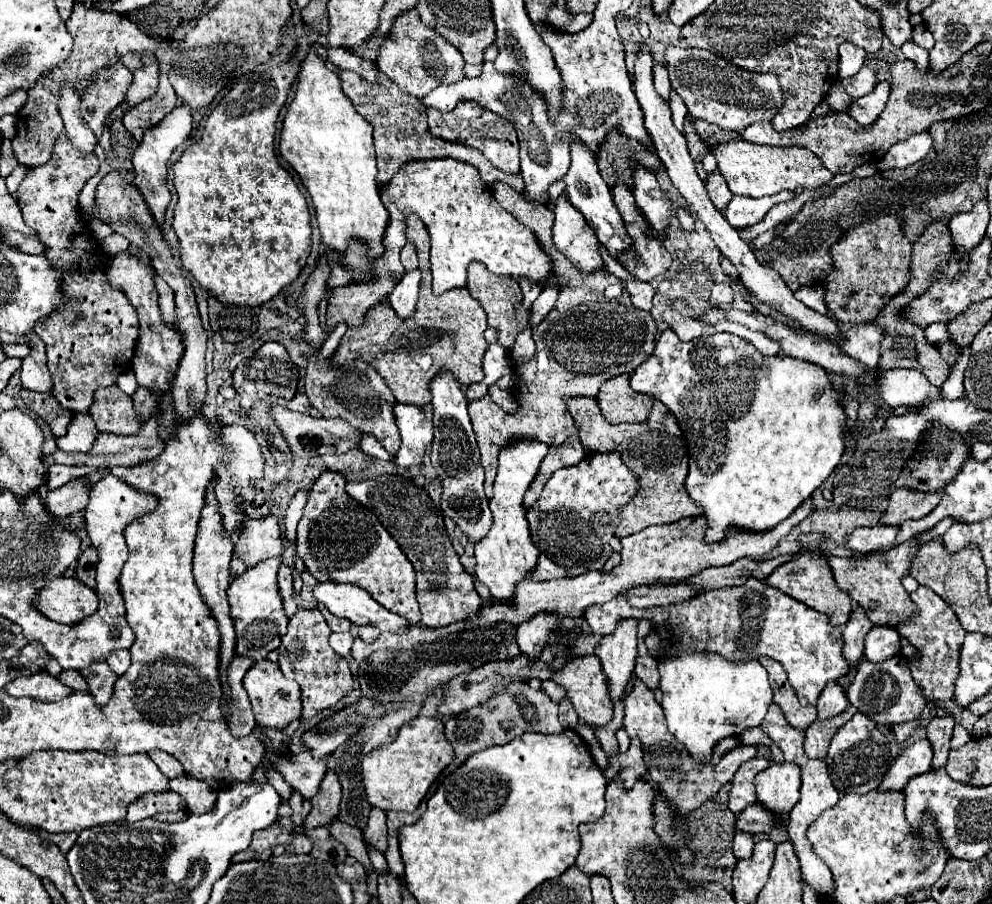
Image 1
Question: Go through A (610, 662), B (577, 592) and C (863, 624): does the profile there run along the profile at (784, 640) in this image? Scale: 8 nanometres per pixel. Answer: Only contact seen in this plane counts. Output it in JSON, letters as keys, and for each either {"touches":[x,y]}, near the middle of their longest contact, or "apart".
{"A":{"touches":[618,621]},"B":{"touches":[599,603]},"C":{"touches":[842,648]}}

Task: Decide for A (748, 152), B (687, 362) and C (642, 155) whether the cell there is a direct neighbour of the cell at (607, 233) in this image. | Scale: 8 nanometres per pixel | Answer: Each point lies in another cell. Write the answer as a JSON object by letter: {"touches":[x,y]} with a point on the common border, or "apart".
{"A":"apart","B":"apart","C":{"touches":[599,171]}}

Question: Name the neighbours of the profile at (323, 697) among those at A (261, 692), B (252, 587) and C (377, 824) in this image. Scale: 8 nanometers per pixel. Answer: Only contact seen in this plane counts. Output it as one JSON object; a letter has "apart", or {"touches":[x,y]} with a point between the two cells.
{"A":{"touches":[298,686]},"B":{"touches":[283,634]},"C":"apart"}

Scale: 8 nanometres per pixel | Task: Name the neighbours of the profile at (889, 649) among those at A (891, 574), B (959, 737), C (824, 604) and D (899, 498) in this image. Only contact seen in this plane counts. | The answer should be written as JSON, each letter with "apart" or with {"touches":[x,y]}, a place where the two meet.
{"A":{"touches":[886,626]},"B":"apart","C":"apart","D":"apart"}

